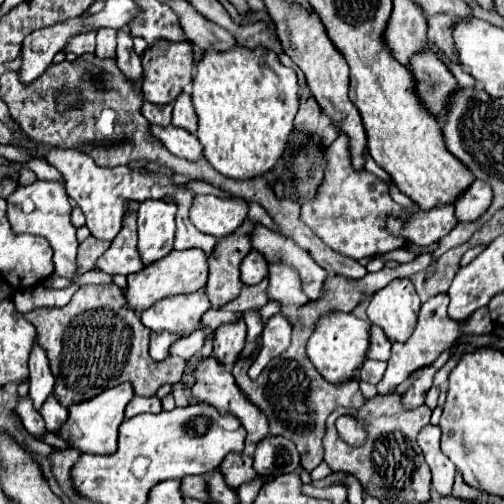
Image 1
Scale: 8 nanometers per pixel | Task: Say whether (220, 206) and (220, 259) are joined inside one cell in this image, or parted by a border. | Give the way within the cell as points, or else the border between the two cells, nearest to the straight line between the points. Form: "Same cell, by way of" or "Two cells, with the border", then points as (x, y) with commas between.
Two cells, with the border (218, 240), (234, 233), (248, 218)

